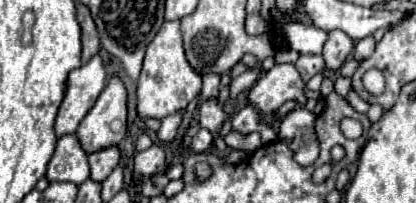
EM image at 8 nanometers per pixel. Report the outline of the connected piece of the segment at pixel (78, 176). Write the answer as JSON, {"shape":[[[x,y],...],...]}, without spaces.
{"shape":[[[75,134],[59,138],[55,154],[47,164],[45,178],[49,182],[73,182],[77,186],[81,186],[89,178],[87,154],[81,150]]]}

